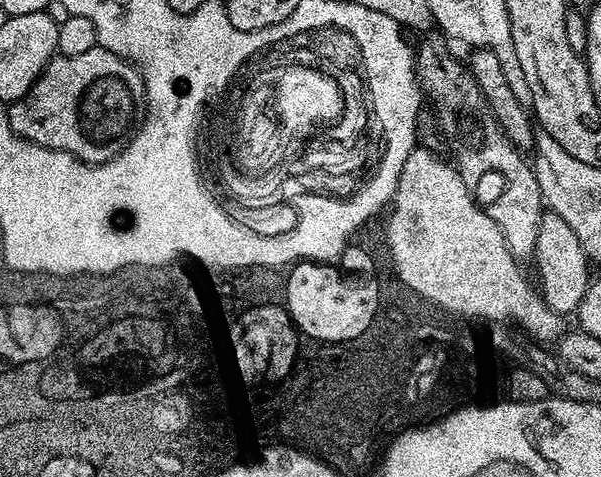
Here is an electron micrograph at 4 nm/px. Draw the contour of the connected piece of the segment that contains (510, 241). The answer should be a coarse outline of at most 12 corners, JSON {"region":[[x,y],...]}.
{"region":[[495,140],[479,152],[507,172],[507,192],[489,204],[509,250],[535,255],[545,211],[534,167],[520,149]]}

